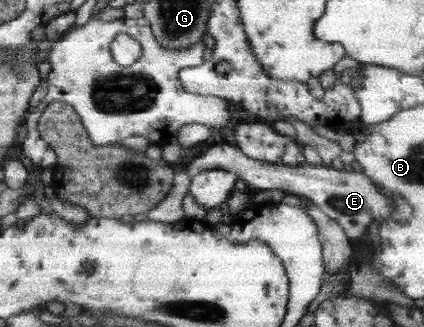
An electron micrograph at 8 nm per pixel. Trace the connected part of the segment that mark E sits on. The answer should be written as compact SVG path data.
M219 140L206 151L201 152L199 156L195 156L191 162L180 164L178 168L193 178L211 169L231 171L246 181L249 191L278 189L281 194L298 196L317 205L323 213L339 223L346 235L351 238L357 238L366 233L374 219L381 223L387 220L387 216L393 212L390 198L382 195L379 189L371 183L371 179L363 175L363 172L337 170L331 166L318 166L306 161L303 162L303 165L298 166L288 166L277 162L269 163L257 157L248 156L237 144L231 142L225 143Z

